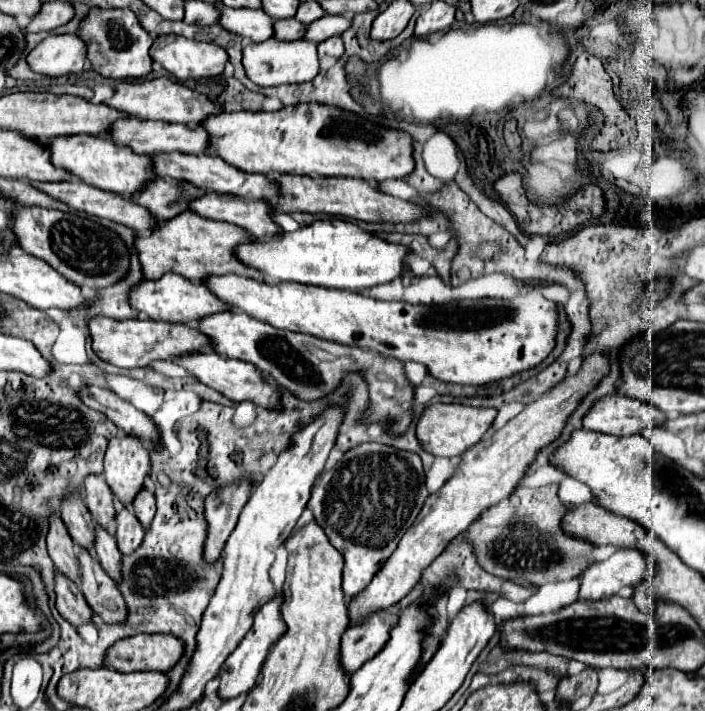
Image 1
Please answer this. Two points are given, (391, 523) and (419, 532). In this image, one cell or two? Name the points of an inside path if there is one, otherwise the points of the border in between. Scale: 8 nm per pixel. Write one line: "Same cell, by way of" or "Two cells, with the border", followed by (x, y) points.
Two cells, with the border (356, 595), (365, 590), (374, 578), (374, 575), (388, 562), (398, 543), (402, 540), (404, 533), (414, 524), (426, 499), (431, 494)

